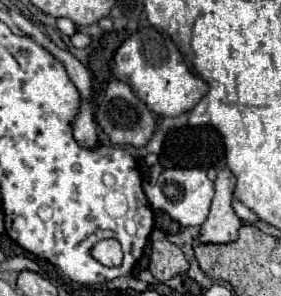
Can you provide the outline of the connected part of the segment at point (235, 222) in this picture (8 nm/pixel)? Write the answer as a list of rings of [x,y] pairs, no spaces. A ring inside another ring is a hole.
[[[227,169],[219,171],[215,179],[215,197],[211,203],[211,213],[199,231],[201,243],[221,245],[237,239],[237,229],[241,227],[241,219],[231,209],[233,187],[235,187],[235,177],[231,175],[231,171]]]

